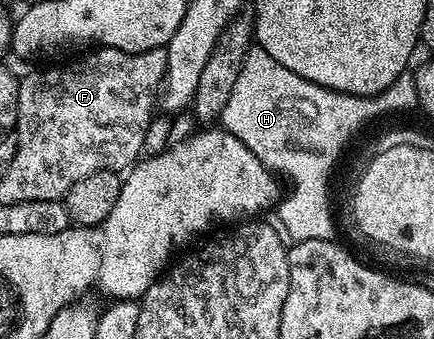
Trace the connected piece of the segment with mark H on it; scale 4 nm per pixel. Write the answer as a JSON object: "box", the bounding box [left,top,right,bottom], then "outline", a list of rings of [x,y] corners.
{"box":[219,45,417,243],"outline":[[[253,45],[243,61],[243,69],[239,69],[235,89],[231,89],[227,105],[223,105],[219,123],[224,130],[239,137],[270,172],[289,182],[289,192],[286,195],[284,192],[275,210],[281,218],[284,234],[302,243],[334,238],[333,215],[329,212],[329,174],[349,138],[364,123],[388,111],[409,111],[417,106],[412,74],[400,75],[378,95],[352,95],[315,85],[299,77],[299,73],[291,73],[291,69],[279,65],[271,53]]]}

